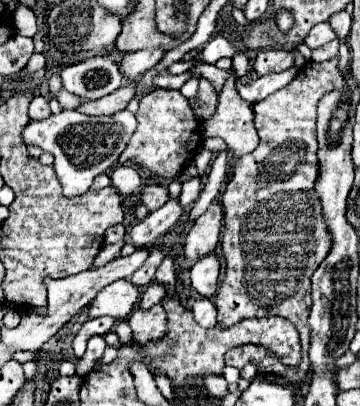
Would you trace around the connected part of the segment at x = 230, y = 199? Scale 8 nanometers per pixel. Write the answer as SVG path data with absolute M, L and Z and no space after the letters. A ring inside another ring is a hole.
M340 55L324 63L306 63L286 87L252 107L260 143L252 153L234 163L232 179L226 185L222 201L226 213L222 233L226 275L216 295L218 325L232 327L248 317L278 315L292 321L302 339L302 363L296 369L272 365L272 355L254 345L228 351L224 361L236 369L254 363L258 375L276 375L288 385L302 385L310 373L310 327L306 323L312 307L310 277L332 249L322 203L314 191L320 175L316 157L316 103L324 93L344 87L338 61Z

